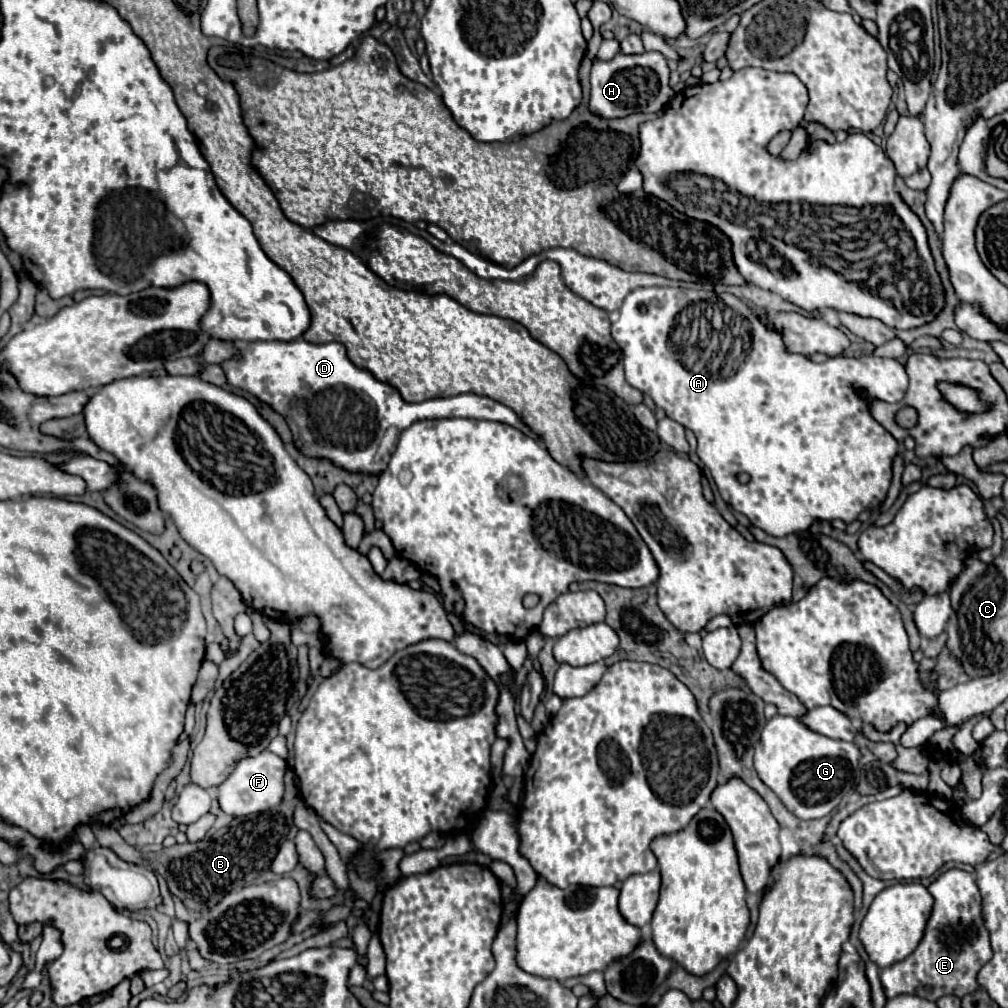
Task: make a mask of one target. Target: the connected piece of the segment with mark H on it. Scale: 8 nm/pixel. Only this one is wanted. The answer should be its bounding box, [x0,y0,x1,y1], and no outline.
[591,52,675,118]

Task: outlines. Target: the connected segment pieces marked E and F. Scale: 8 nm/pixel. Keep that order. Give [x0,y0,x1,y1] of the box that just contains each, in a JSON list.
[[881,868,993,1000],[217,750,287,816]]

